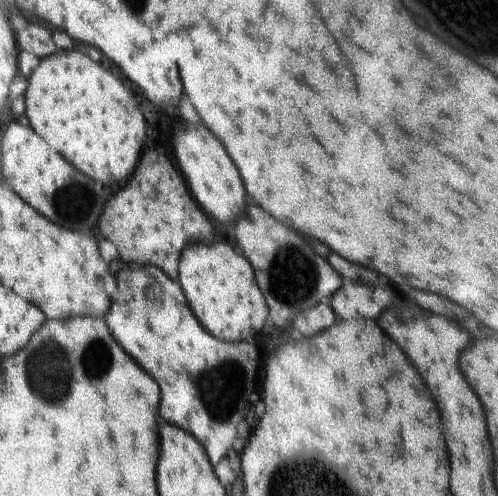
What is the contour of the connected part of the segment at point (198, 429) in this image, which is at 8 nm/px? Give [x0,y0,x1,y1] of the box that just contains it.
[104,265,258,468]

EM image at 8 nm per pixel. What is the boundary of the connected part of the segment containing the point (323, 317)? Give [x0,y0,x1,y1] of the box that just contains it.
[291,304,338,337]

